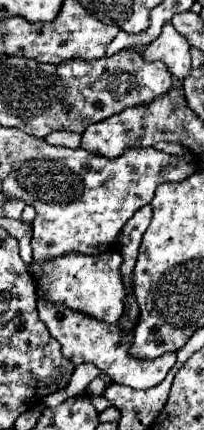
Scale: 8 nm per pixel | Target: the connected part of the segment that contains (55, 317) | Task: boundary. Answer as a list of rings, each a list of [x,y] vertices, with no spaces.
[[[38,299],[38,313],[40,313],[40,319],[44,321],[44,325],[48,327],[50,335],[62,345],[62,355],[66,359],[70,359],[74,365],[92,363],[100,371],[104,371],[104,375],[110,375],[114,383],[128,385],[128,387],[134,387],[134,389],[150,389],[150,387],[158,385],[160,381],[164,381],[164,377],[168,375],[168,371],[176,363],[176,353],[166,353],[166,355],[162,355],[158,359],[152,359],[152,361],[134,359],[128,353],[132,333],[126,333],[126,335],[120,333],[118,325],[100,323],[100,321],[88,317],[88,315],[70,311],[62,305],[52,305],[44,299]]]

